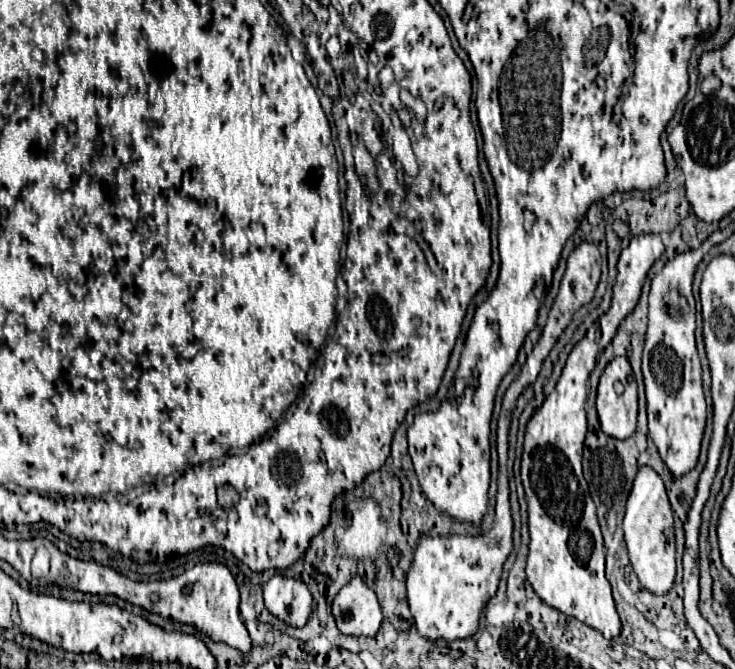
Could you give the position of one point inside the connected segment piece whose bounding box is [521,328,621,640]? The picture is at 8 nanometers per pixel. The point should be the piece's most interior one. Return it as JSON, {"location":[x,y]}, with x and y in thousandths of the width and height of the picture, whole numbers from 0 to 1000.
{"location":[761,752]}

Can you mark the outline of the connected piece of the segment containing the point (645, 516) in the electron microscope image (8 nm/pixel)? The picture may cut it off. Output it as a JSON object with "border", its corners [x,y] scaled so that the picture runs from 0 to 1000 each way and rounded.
{"border":[[[872,697],[867,706],[853,744],[848,792],[856,837],[869,870],[888,888],[907,888],[918,867],[918,816],[907,807],[907,792],[916,792],[916,765],[899,712],[883,697]]]}

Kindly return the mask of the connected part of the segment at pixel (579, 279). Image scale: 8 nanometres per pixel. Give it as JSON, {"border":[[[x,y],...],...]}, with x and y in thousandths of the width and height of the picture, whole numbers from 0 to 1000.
{"border":[[[790,362],[790,365],[777,377],[777,383],[774,383],[774,389],[771,389],[771,404],[769,404],[769,413],[766,413],[766,419],[763,419],[763,430],[761,430],[758,448],[755,448],[755,454],[752,454],[752,460],[750,460],[750,466],[747,466],[747,478],[744,478],[744,484],[741,484],[741,493],[739,493],[733,511],[728,514],[725,526],[720,529],[720,535],[717,535],[714,547],[712,547],[712,559],[709,559],[706,568],[703,568],[706,574],[720,577],[720,574],[725,574],[725,571],[731,568],[731,559],[733,559],[733,553],[736,553],[739,538],[747,532],[747,526],[750,526],[750,520],[755,517],[755,511],[761,508],[761,502],[766,499],[766,493],[769,493],[769,490],[774,487],[774,481],[780,478],[780,469],[782,469],[790,457],[796,457],[796,454],[801,454],[801,451],[807,448],[810,430],[812,430],[812,425],[815,425],[815,413],[818,413],[818,380],[815,380],[812,368],[810,368],[810,365],[801,365],[801,362]]]}

